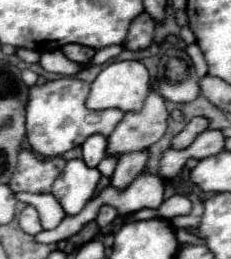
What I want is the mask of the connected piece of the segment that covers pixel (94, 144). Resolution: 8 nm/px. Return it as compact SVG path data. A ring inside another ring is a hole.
M92 134L84 144L82 144L82 158L88 166L98 166L98 162L106 156L106 146L108 138L102 134Z

